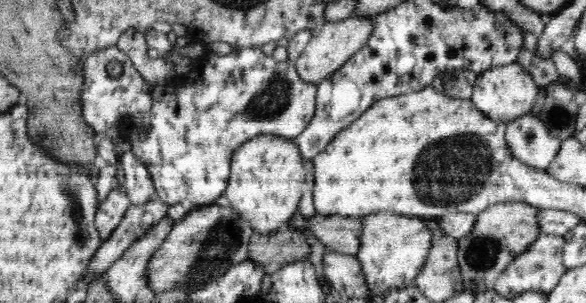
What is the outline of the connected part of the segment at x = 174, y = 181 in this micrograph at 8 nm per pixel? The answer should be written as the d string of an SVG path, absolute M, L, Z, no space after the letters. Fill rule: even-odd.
M117 47L109 49L101 49L97 53L93 53L93 56L89 56L83 62L82 75L85 78L83 86L81 88L81 106L83 118L87 121L87 124L93 128L93 131L97 133L97 116L113 116L113 100L115 100L115 106L117 106L117 100L137 100L141 110L139 112L131 112L131 116L119 116L119 128L121 128L120 135L124 136L129 143L131 143L131 152L136 154L137 158L140 158L141 162L144 162L145 168L149 171L150 177L154 184L154 191L157 197L161 199L167 206L175 206L175 204L181 204L183 200L189 200L193 207L211 205L219 196L225 194L230 176L230 161L232 160L233 152L242 146L243 143L248 142L250 139L256 138L258 135L277 135L283 137L283 139L294 140L299 134L305 131L306 126L311 122L313 115L316 111L316 92L317 85L311 82L305 82L299 73L293 62L277 62L271 55L268 49L261 47L245 48L237 47L233 48L231 53L225 56L219 56L209 52L202 52L192 60L193 67L189 73L185 76L175 77L173 79L173 87L169 92L169 84L165 86L152 86L149 81L145 80L143 76L135 69L132 61L127 57L125 52L120 51ZM116 60L123 65L123 72L118 78L111 78L107 74L107 65L110 61Z

